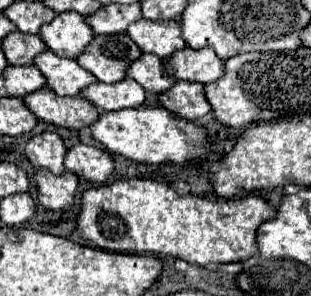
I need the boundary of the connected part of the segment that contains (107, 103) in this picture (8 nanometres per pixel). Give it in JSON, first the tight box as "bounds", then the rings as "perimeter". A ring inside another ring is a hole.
{"bounds":[80,77,144,111],"perimeter":[[[130,77],[112,85],[96,81],[88,85],[88,89],[82,89],[80,95],[100,111],[118,111],[124,107],[140,107],[144,103],[144,89]]]}

